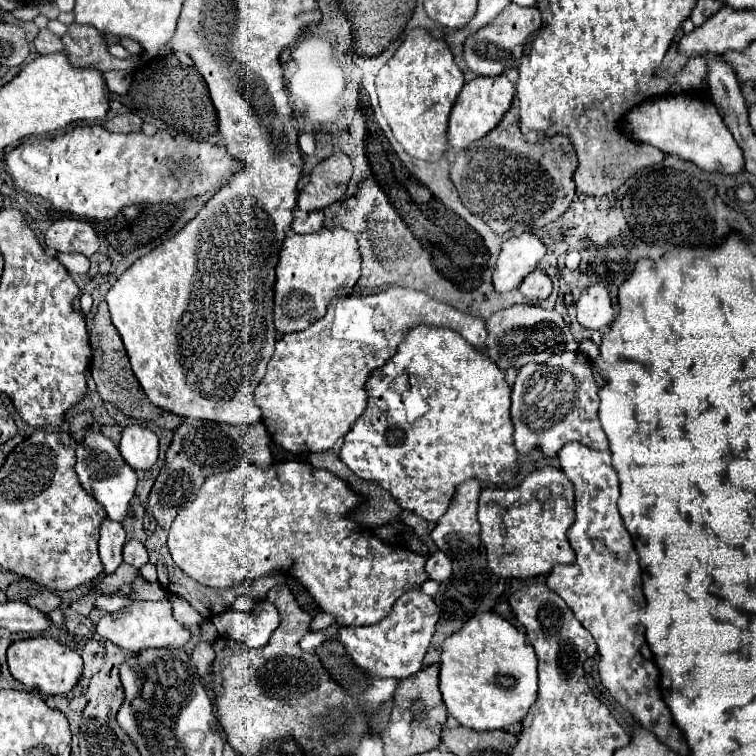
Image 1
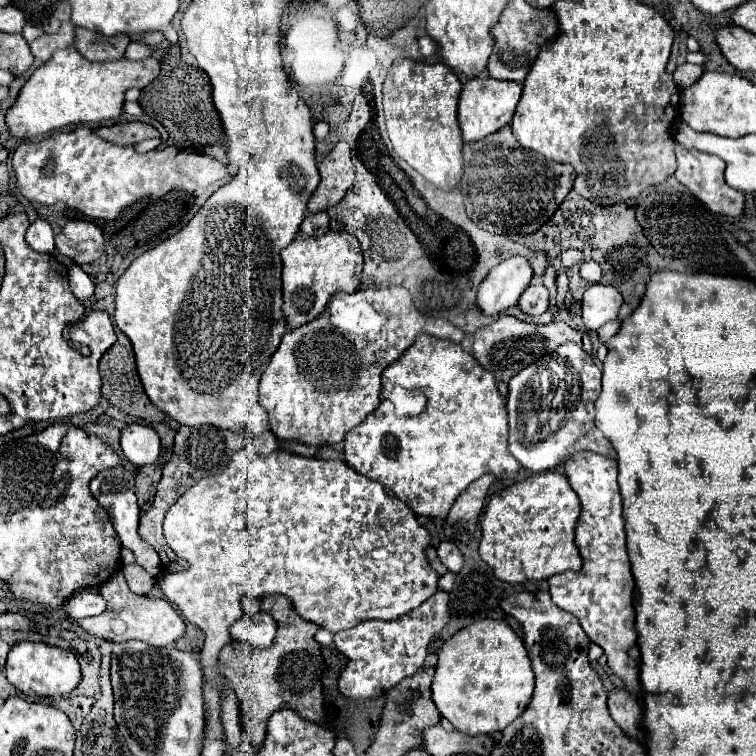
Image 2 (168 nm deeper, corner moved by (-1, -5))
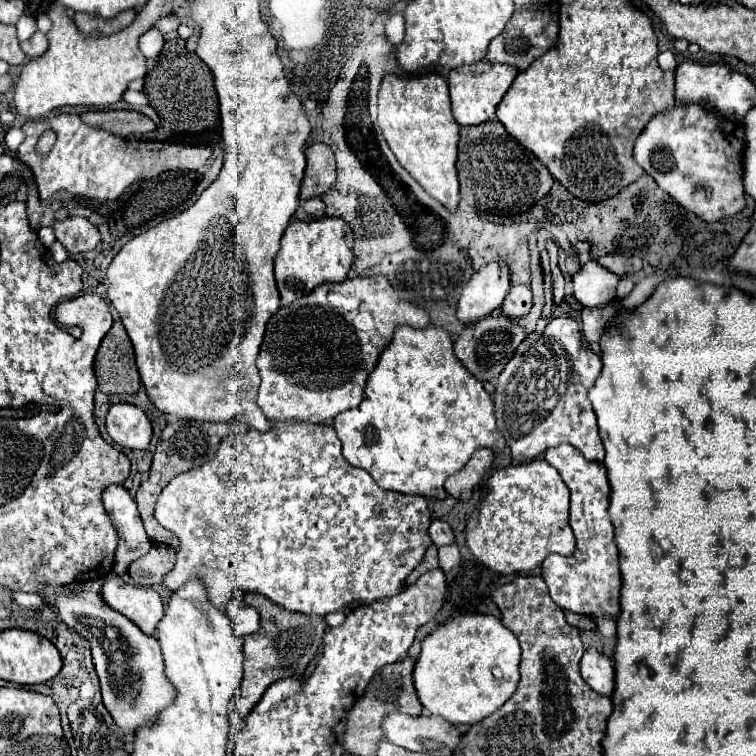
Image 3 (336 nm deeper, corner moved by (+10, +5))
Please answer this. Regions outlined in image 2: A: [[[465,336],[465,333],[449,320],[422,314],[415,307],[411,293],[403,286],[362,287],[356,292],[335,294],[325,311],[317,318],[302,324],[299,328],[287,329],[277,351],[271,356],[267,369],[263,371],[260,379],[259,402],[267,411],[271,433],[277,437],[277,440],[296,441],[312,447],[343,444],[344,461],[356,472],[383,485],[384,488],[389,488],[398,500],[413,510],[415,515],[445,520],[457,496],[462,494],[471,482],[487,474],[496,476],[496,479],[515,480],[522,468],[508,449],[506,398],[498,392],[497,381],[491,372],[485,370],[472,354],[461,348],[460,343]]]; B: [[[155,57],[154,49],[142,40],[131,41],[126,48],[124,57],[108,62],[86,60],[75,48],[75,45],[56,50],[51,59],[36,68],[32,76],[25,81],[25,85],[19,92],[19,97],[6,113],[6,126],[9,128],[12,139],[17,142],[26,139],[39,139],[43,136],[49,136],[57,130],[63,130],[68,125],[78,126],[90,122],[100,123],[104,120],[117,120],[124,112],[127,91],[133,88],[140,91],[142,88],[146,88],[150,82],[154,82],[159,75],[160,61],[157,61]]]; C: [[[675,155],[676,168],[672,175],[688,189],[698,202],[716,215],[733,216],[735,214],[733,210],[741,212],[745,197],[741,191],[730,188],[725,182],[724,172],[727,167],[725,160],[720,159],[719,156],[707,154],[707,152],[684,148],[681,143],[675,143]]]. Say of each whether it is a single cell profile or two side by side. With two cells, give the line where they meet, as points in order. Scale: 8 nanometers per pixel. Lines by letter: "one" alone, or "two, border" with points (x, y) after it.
A: two, border (459, 343), (420, 332), (414, 342), (382, 370), (380, 401), (343, 437), (343, 443)
B: two, border (123, 57), (131, 59), (154, 58)
C: one

